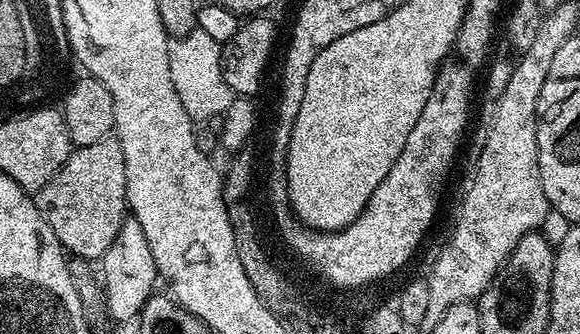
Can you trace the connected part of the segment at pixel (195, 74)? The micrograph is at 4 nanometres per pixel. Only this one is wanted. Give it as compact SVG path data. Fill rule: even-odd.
M196 28L170 40L169 70L171 83L175 83L175 91L179 91L179 103L183 103L183 111L187 111L194 122L209 123L212 117L220 118L235 98L233 89L227 87L223 79L221 49L202 29Z

